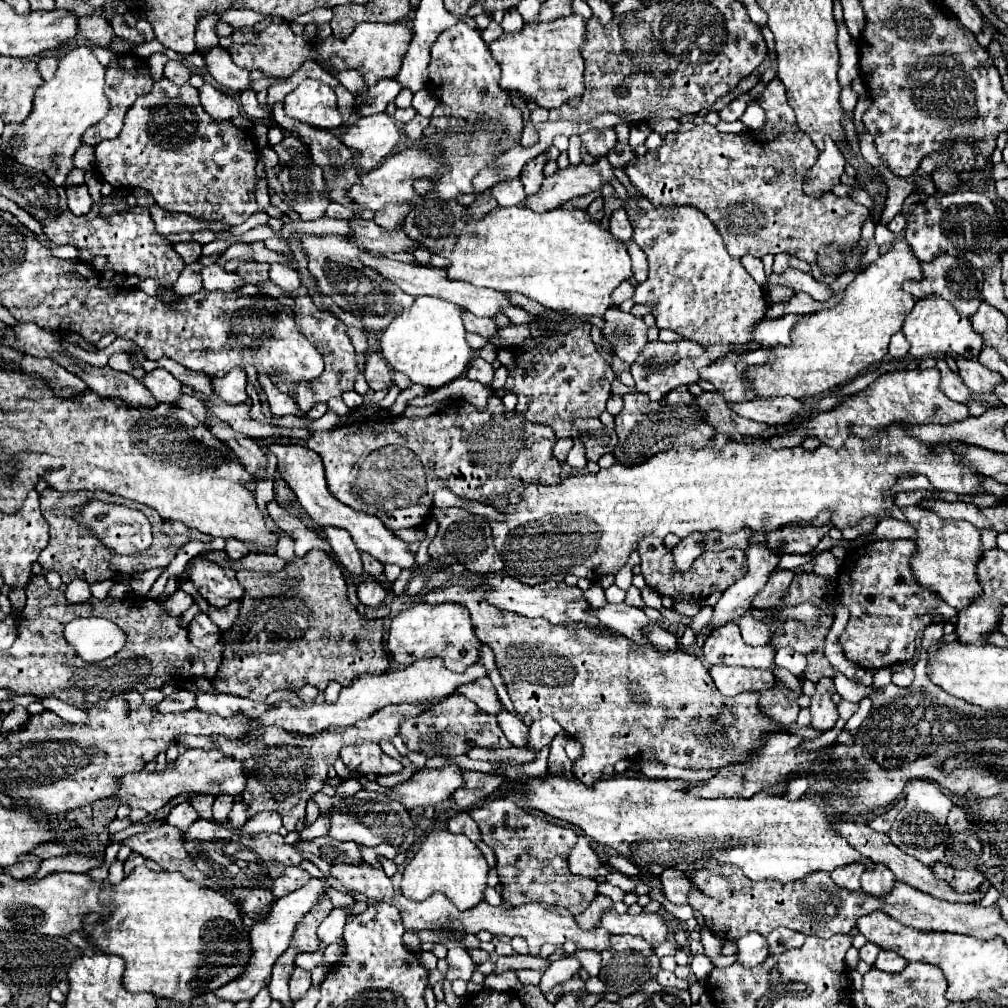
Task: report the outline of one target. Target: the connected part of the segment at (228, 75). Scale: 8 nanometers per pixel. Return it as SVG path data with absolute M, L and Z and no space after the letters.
M218 46L218 48L212 48L210 52L204 52L202 56L206 60L208 72L216 78L218 84L222 84L234 92L242 92L250 86L250 82L252 82L250 72L246 68L238 68L232 62L228 50Z

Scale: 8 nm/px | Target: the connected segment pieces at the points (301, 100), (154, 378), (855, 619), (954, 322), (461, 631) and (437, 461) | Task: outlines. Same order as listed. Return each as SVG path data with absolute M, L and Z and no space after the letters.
M310 78L284 98L284 110L290 118L316 128L332 130L342 124L334 90L328 84Z
M156 368L150 374L146 374L146 378L142 380L146 382L146 388L150 388L150 392L154 392L154 396L158 396L158 400L166 400L168 404L174 404L184 392L184 384L180 380L176 380L168 370L164 368Z
M878 540L872 544L850 548L838 570L838 600L850 610L850 620L840 646L844 656L864 670L890 668L916 656L916 636L926 626L952 622L958 614L938 594L920 586L912 574L910 560L914 556L912 540Z
M930 296L926 300L916 302L912 312L906 316L902 324L902 332L906 340L910 342L910 356L912 358L926 358L926 356L962 356L962 358L976 358L982 350L982 338L972 330L972 324L968 318L958 316L954 312L952 304L946 304L946 300Z
M414 604L412 608L400 612L392 618L390 636L388 636L388 650L392 660L400 666L412 664L416 658L422 656L442 656L446 668L454 672L462 672L474 660L480 658L480 640L472 632L472 622L464 606L460 604Z
M494 394L488 398L488 408L478 412L470 402L452 400L442 412L428 418L406 418L406 416L384 416L384 418L362 418L348 424L340 424L326 432L312 432L306 442L314 450L326 470L328 490L346 506L358 512L372 512L378 516L388 530L396 532L400 528L424 526L436 490L450 490L460 498L478 500L490 504L492 508L504 512L510 492L526 488L530 484L558 484L560 482L560 462L554 460L554 432L546 426L530 424L522 420L518 412L506 412L502 400Z

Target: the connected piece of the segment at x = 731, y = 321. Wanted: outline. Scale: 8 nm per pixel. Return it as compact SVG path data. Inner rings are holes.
M644 196L628 200L628 218L634 228L632 240L646 252L650 274L646 282L634 286L634 304L652 304L652 316L658 328L670 328L684 338L702 344L744 344L752 336L754 324L764 316L764 290L758 286L740 260L732 258L716 230L716 226L692 206L654 208Z

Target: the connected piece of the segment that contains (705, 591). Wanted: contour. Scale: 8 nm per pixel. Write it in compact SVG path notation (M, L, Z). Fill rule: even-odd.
M646 536L638 542L640 552L640 568L646 584L654 588L658 594L670 596L674 600L688 600L688 602L702 602L716 590L726 590L730 584L734 584L738 578L742 578L742 572L746 572L746 554L744 550L724 550L724 552L704 552L698 560L694 560L692 568L684 574L674 570L674 562L670 556L670 550L664 548L662 538Z

